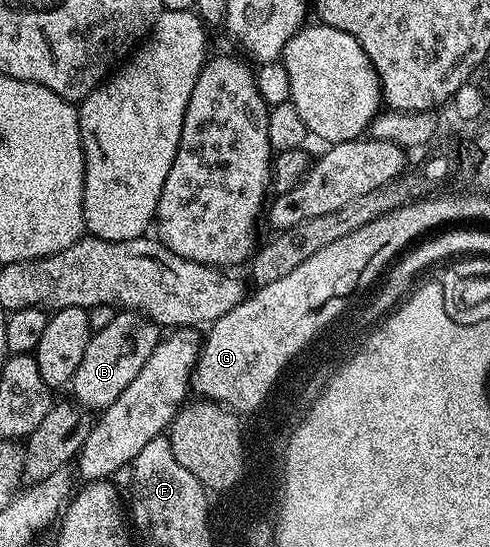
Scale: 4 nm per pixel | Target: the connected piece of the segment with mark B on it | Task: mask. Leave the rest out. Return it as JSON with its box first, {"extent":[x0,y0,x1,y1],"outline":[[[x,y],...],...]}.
{"extent":[72,311,160,411],"outline":[[[137,311],[115,312],[112,323],[91,332],[88,347],[84,347],[84,359],[80,359],[72,382],[73,400],[87,411],[101,411],[116,403],[120,391],[140,375],[140,367],[148,363],[148,355],[152,355],[159,340],[160,326],[152,318]]]}

